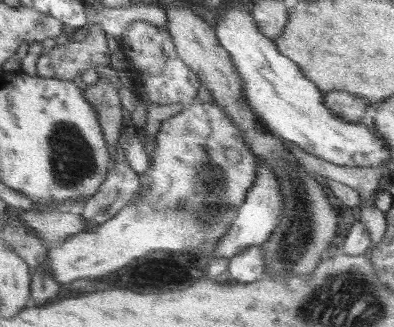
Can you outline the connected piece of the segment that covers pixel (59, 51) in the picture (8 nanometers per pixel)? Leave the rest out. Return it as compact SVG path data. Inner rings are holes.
M89 23L89 27L91 32L89 32L87 38L79 44L71 41L65 46L56 46L50 51L44 50L41 53L41 56L37 59L36 63L38 77L57 78L72 81L77 74L82 75L82 73L86 70L95 69L97 74L99 74L99 78L110 78L110 81L118 88L121 105L123 108L126 108L128 111L133 113L135 109L137 109L137 105L139 105L140 102L137 98L137 94L129 88L124 87L118 79L118 72L115 72L115 70L111 68L111 51L109 50L107 44L107 35L105 35L103 29L99 27L99 24Z

